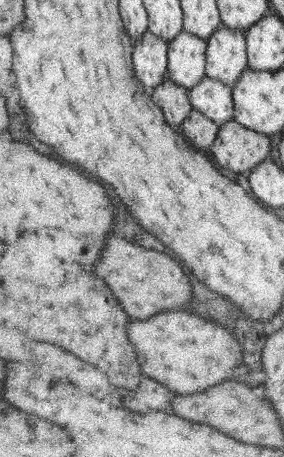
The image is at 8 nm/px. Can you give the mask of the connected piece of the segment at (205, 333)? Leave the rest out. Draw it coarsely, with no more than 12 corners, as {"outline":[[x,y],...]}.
{"outline":[[189,309],[132,325],[146,373],[176,394],[235,379],[243,347]]}

